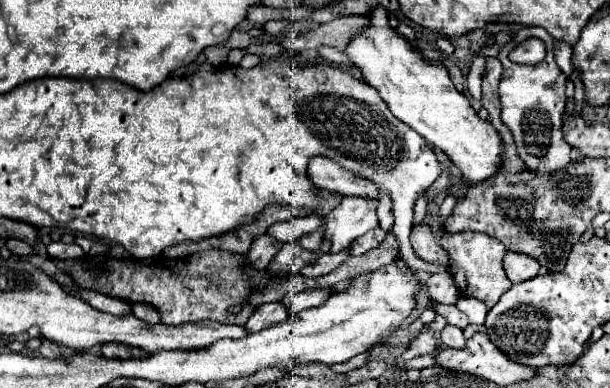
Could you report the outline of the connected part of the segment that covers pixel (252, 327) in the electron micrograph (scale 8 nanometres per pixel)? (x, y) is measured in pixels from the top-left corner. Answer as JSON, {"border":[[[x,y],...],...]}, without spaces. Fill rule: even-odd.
{"border":[[[283,302],[261,304],[255,310],[255,314],[247,320],[245,330],[247,332],[257,332],[257,330],[263,330],[265,326],[271,326],[271,324],[277,324],[277,322],[285,322],[285,318],[289,318],[289,312],[285,310]]]}

